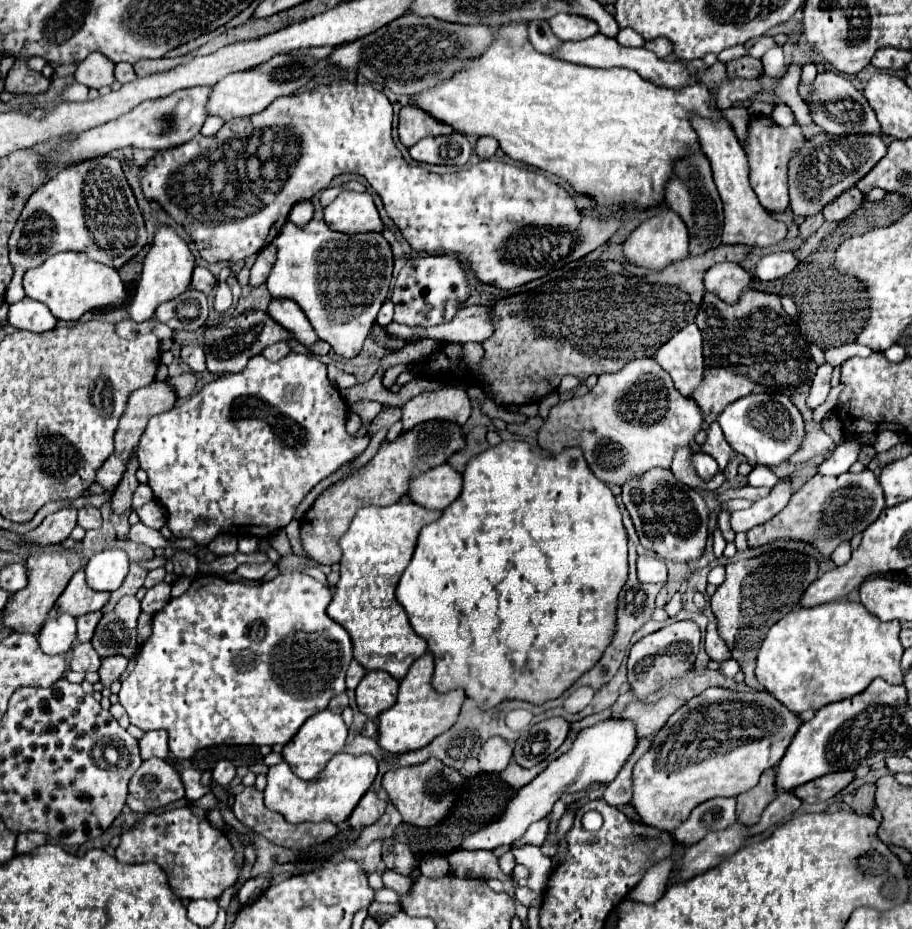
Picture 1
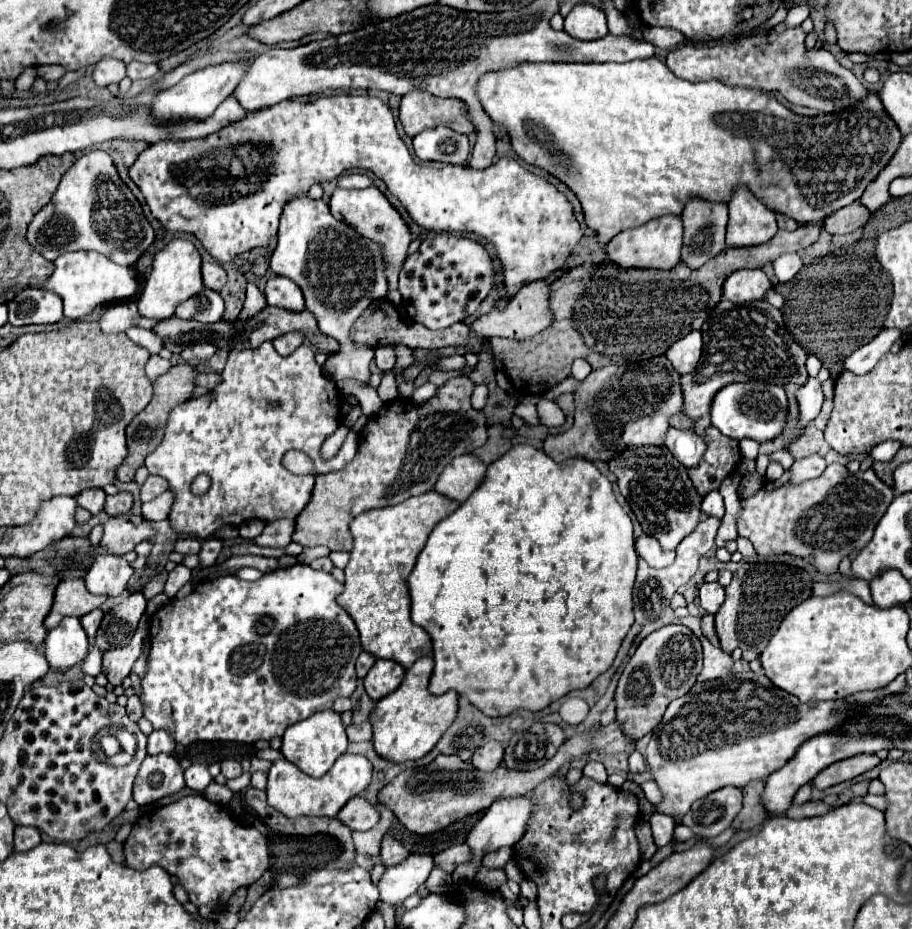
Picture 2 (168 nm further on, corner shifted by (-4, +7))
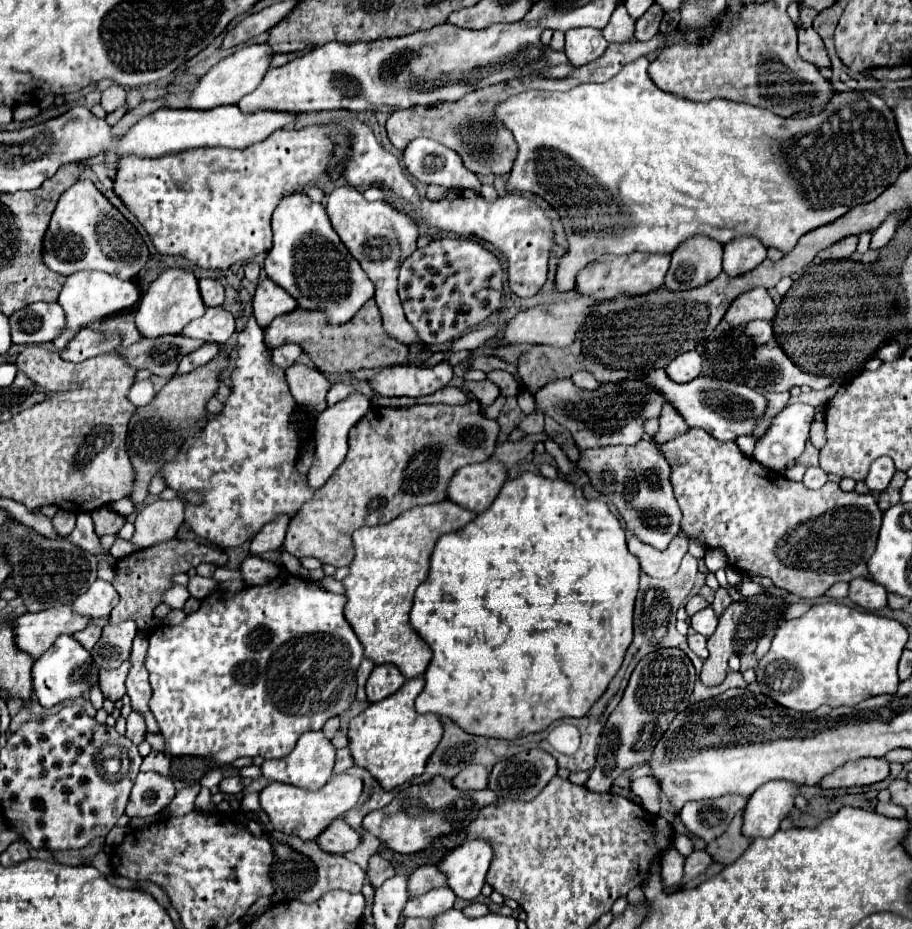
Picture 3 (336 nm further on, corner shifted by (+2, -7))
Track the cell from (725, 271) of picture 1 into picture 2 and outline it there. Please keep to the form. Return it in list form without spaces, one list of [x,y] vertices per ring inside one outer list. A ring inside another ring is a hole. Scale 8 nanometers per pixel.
[[[740,269],[738,273],[732,273],[726,279],[724,285],[724,299],[734,303],[748,303],[748,301],[760,301],[772,287],[770,279],[762,269]]]

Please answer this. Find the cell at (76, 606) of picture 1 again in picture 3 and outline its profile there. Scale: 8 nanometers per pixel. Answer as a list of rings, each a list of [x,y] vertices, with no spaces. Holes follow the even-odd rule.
[[[72,605],[50,607],[40,613],[24,613],[16,619],[16,645],[34,659],[46,653],[60,635],[74,635],[90,623],[90,617],[76,615]]]

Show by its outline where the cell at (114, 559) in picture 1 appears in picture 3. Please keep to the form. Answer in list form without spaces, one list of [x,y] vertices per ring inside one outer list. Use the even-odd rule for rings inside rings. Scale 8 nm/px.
[[[96,579],[90,585],[90,589],[72,603],[72,609],[88,617],[108,617],[116,605],[118,605],[118,593],[114,585],[108,581]]]

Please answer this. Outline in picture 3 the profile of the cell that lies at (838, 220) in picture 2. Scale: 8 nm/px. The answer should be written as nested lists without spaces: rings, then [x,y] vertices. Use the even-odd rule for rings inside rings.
[[[848,235],[844,239],[840,239],[840,243],[834,243],[832,247],[826,247],[824,251],[820,251],[818,257],[820,259],[846,259],[856,251],[856,245],[858,245],[858,237]]]

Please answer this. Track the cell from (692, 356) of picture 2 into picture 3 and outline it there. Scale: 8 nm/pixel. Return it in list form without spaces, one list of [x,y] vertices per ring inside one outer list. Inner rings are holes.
[[[686,351],[666,367],[666,375],[676,383],[688,383],[696,379],[700,371],[702,371],[702,357],[698,351]]]

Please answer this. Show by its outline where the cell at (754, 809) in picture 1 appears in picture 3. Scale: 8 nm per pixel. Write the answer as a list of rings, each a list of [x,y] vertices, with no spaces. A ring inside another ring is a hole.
[[[740,811],[740,813],[732,819],[728,831],[726,831],[720,839],[712,841],[712,843],[706,847],[706,851],[714,857],[714,861],[728,865],[728,863],[736,861],[736,859],[746,851],[748,845],[750,845],[750,837],[746,837],[746,835],[742,833],[742,811]]]

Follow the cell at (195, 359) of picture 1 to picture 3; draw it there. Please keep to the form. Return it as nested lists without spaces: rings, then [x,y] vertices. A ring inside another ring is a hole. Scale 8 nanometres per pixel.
[[[204,343],[198,351],[190,353],[188,357],[184,357],[184,359],[180,361],[180,365],[178,365],[178,373],[190,373],[192,369],[210,363],[210,359],[218,355],[218,349],[220,349],[220,347],[218,347],[216,343]]]

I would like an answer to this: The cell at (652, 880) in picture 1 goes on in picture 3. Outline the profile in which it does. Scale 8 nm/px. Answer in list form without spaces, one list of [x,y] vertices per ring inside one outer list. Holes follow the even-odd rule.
[[[674,835],[674,847],[678,849],[680,855],[690,855],[692,853],[692,841],[686,835]]]

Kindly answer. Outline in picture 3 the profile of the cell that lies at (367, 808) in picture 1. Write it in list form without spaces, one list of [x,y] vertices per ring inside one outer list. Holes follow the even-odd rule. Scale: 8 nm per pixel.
[[[340,817],[334,823],[330,823],[330,827],[326,827],[316,841],[328,853],[346,853],[360,845],[360,835]]]

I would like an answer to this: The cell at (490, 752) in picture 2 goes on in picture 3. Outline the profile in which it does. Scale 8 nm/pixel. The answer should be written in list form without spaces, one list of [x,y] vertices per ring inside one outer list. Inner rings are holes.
[[[468,765],[452,779],[452,783],[458,789],[484,789],[488,785],[488,775],[490,771],[484,765]]]

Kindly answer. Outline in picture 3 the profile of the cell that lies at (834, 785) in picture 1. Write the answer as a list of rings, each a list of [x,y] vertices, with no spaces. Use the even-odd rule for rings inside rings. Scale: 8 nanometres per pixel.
[[[866,757],[848,761],[846,765],[838,767],[836,771],[828,773],[818,785],[822,789],[838,789],[838,787],[856,787],[856,785],[872,785],[890,775],[888,763],[884,759]]]

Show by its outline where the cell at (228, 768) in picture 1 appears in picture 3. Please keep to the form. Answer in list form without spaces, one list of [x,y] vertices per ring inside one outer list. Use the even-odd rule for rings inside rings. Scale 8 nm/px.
[[[228,777],[228,779],[222,779],[222,781],[220,781],[220,791],[222,791],[222,793],[234,795],[234,793],[240,793],[242,789],[244,789],[244,785],[242,785],[240,777]]]

